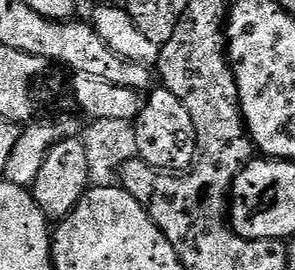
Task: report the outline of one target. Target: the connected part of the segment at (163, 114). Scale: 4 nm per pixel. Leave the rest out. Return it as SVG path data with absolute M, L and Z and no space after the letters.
M152 87L149 95L142 101L139 115L135 117L133 123L138 159L144 160L148 166L168 174L182 174L194 164L199 151L195 127L191 112L183 104L178 91L171 89L170 92L167 88Z

